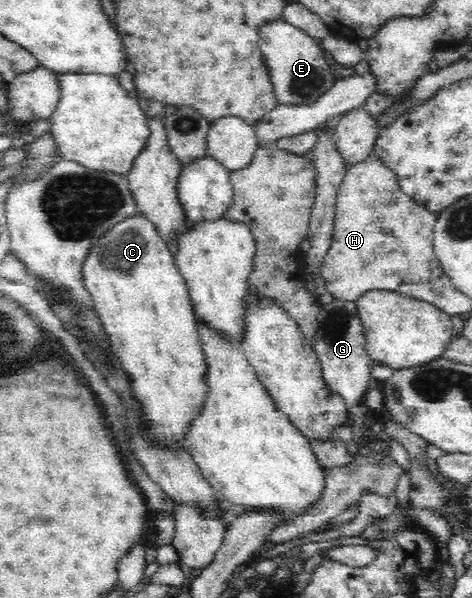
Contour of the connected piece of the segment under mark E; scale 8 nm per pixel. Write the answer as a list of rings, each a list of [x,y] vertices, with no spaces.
[[[281,19],[264,22],[258,29],[260,49],[279,103],[311,104],[336,83],[318,39]]]

